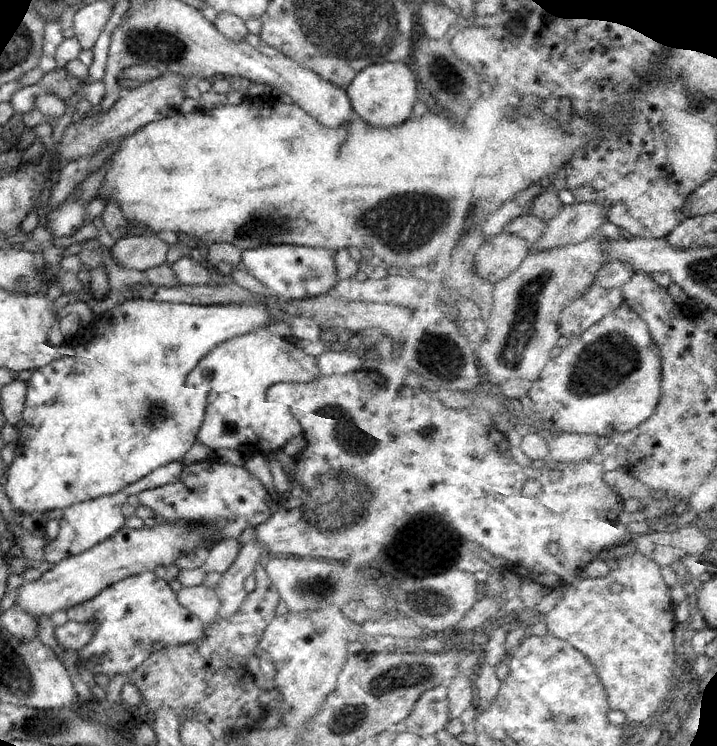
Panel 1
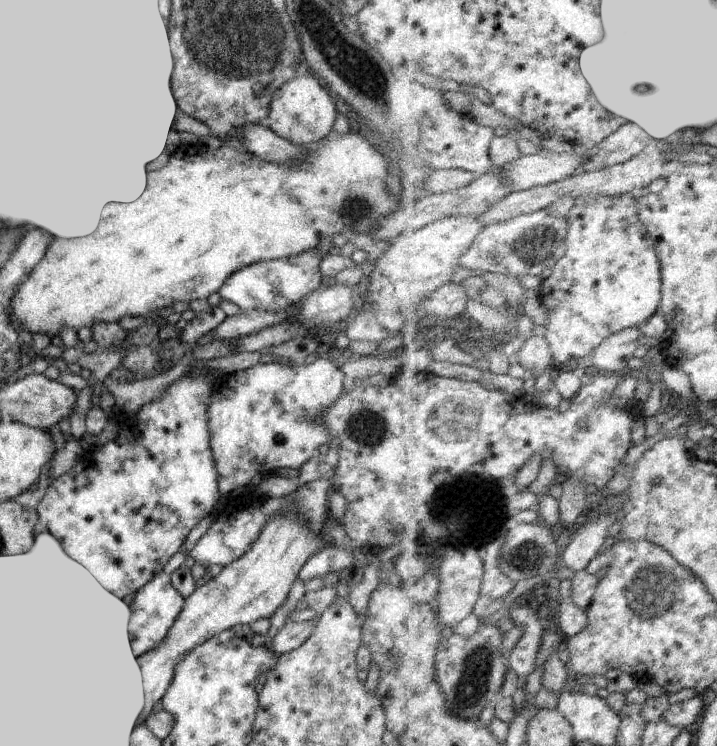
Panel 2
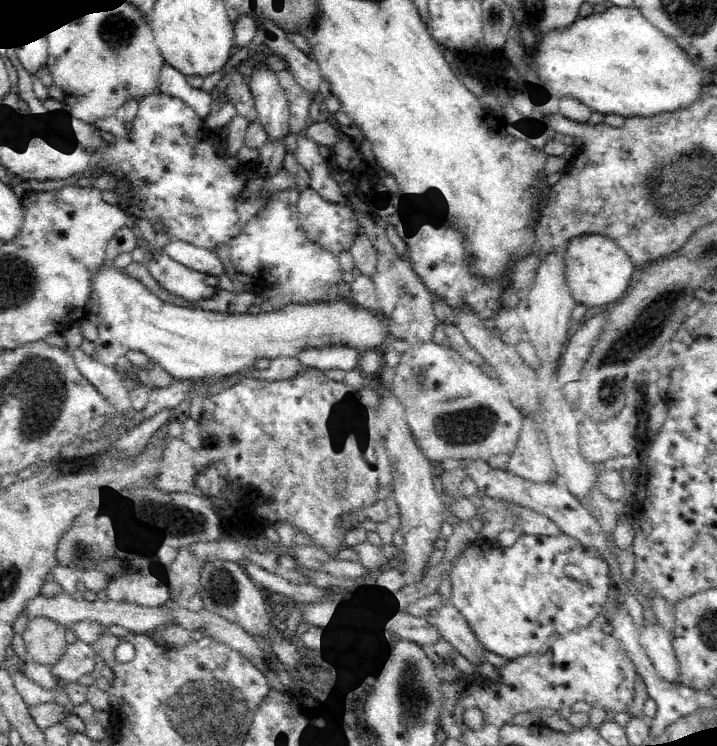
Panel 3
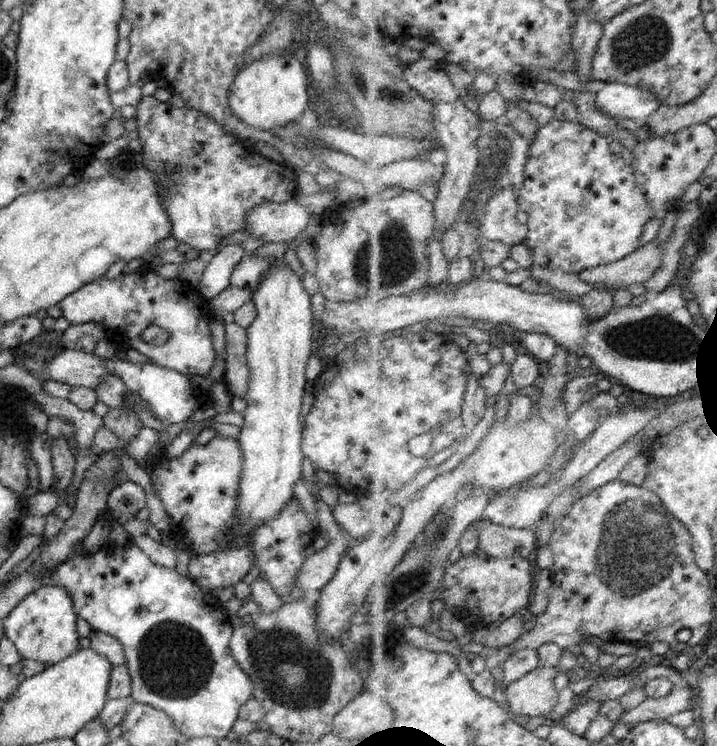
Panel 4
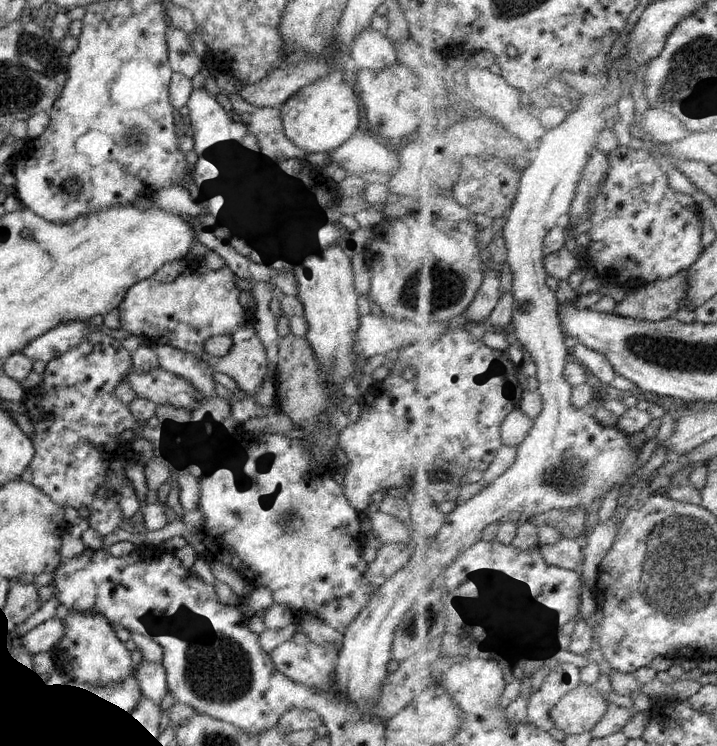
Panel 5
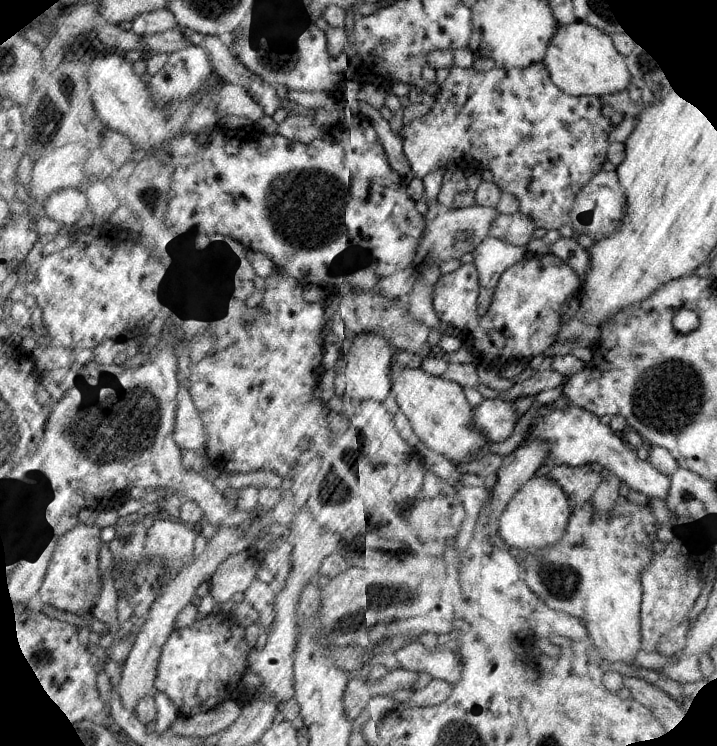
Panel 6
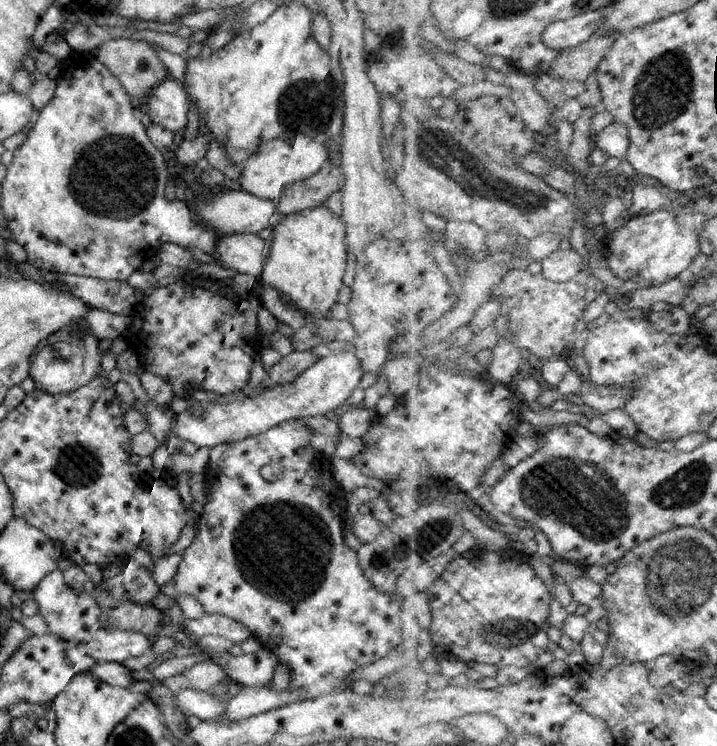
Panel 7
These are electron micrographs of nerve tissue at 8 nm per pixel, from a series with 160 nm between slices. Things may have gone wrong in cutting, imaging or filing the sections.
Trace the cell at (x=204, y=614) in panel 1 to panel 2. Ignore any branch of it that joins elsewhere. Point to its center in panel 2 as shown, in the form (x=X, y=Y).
(x=293, y=635)

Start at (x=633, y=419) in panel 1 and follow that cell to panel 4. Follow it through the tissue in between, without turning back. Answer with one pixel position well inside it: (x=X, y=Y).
(x=585, y=211)

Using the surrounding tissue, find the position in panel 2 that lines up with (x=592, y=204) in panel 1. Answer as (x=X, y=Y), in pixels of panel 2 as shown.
(x=529, y=132)

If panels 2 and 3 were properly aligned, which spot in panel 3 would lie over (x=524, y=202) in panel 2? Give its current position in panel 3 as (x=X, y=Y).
(x=560, y=500)

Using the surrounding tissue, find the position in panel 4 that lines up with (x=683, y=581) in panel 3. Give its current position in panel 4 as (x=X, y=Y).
(x=591, y=56)

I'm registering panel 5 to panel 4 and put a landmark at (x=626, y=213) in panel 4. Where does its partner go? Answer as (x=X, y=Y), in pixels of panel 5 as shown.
(x=678, y=233)

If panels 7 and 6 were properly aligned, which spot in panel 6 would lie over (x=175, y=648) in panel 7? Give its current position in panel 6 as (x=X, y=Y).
(x=331, y=64)

